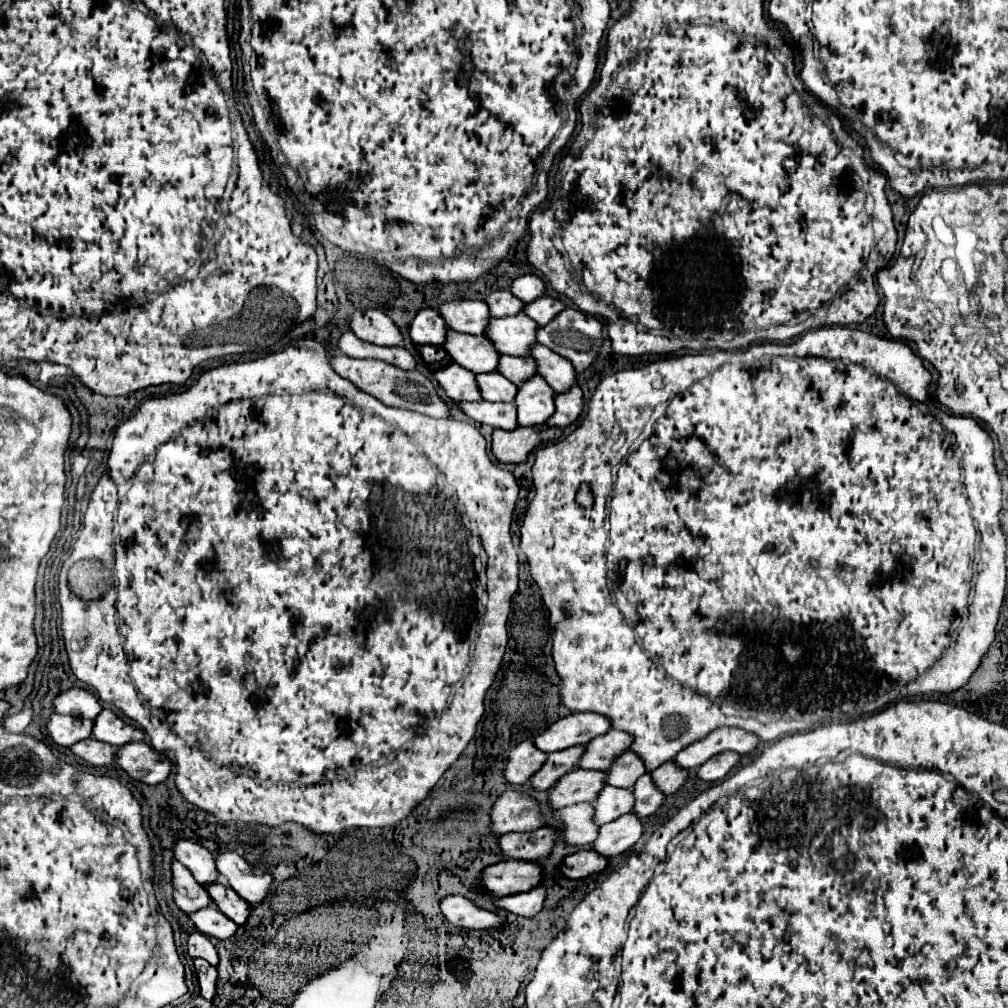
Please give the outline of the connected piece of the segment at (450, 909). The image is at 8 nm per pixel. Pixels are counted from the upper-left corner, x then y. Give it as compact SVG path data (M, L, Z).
M450 895L444 897L440 903L442 915L454 925L454 927L466 927L466 929L498 929L504 925L504 917L498 911L482 909L476 903L472 903L464 895Z

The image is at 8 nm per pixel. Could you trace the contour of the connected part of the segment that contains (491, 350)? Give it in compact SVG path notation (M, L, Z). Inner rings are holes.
M448 331L448 345L444 349L450 353L454 363L464 365L474 373L494 373L498 369L500 353L484 335Z

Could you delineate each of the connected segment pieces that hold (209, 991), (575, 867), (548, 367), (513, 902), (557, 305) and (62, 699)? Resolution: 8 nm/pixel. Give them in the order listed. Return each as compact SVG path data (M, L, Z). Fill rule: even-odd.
M194 959L194 967L198 973L198 985L200 985L200 995L206 1001L212 1001L216 995L216 981L218 981L218 971L204 959Z
M582 849L574 855L568 855L562 863L562 873L568 879L584 879L592 873L600 873L604 871L608 865L606 857L600 857L600 853L592 851L592 849Z
M536 345L536 349L532 349L532 357L540 365L540 375L546 377L548 385L552 385L552 389L556 393L564 393L578 383L574 365L566 357L552 353L552 349L548 349L544 345Z
M538 885L536 889L524 891L524 893L516 893L516 895L508 895L502 899L496 899L494 905L502 911L510 911L514 915L524 915L524 917L534 917L536 913L540 913L544 909L544 901L546 901L546 887Z
M544 295L544 297L540 297L540 299L532 301L532 303L528 303L526 309L524 309L524 313L526 313L528 317L532 317L538 325L548 325L548 323L550 323L554 317L558 317L564 309L566 309L566 303L564 303L564 301L560 301L558 297L548 297L548 295Z
M74 687L74 689L68 689L68 691L60 693L54 699L54 711L62 713L62 715L96 719L98 713L102 711L102 705L90 691Z

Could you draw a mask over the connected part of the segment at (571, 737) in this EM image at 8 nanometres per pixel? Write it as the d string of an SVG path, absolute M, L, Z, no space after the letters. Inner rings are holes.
M570 713L552 723L544 733L536 735L536 747L552 753L572 745L586 745L594 737L604 735L612 729L612 721L600 713Z

